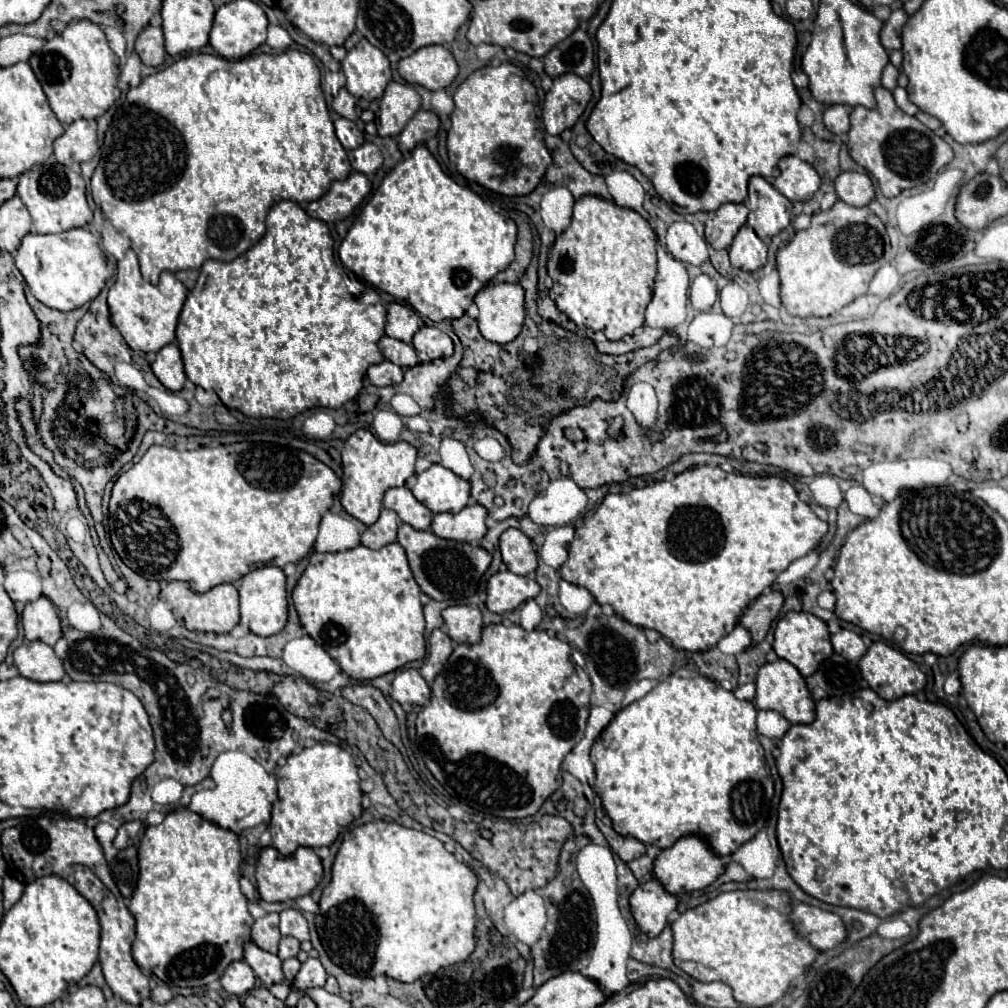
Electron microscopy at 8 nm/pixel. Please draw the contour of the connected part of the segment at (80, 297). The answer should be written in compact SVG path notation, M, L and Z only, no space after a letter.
M71 228L59 234L30 234L23 238L15 264L23 274L31 294L49 308L75 310L91 302L111 278L111 266L99 246L99 238L85 228Z

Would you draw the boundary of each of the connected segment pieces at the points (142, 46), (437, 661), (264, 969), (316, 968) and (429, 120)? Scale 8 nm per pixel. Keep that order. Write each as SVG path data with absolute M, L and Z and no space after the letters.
M147 26L135 42L135 52L139 54L141 62L147 66L159 66L165 60L165 46L163 46L163 32L157 26Z
M433 630L429 636L429 654L425 658L425 664L419 670L421 676L427 680L427 684L433 684L435 676L441 672L451 652L453 652L451 638L443 630Z
M253 940L245 942L245 956L243 956L243 960L253 968L255 976L261 978L267 986L283 980L279 956L261 950Z
M307 958L307 962L301 964L301 970L297 972L295 980L293 980L293 986L291 986L291 992L285 1000L287 1006L295 1006L297 1000L311 988L321 988L325 986L325 980L327 980L327 974L325 974L325 968L321 966L321 962L317 958Z
M419 110L403 128L403 132L399 134L399 148L403 154L411 152L415 148L415 144L425 142L429 138L433 138L439 130L439 118L435 112L429 110Z

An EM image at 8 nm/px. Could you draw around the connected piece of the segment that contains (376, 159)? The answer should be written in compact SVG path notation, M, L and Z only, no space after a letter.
M365 142L363 146L351 150L349 160L351 160L351 166L363 174L371 174L371 172L379 170L383 164L383 156L381 156L379 148L371 142Z

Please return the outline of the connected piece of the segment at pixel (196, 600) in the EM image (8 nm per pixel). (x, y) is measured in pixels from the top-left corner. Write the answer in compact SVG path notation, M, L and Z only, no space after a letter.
M171 581L163 586L159 598L167 602L167 596L188 630L221 634L221 632L231 632L233 626L239 622L239 596L233 584L219 584L205 594L199 594L199 592L193 592L187 582Z

